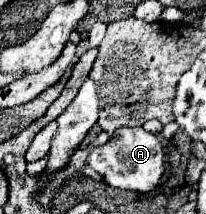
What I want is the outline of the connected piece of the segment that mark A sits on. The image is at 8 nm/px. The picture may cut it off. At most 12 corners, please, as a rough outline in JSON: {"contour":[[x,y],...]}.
{"contour":[[123,126],[87,164],[121,190],[151,192],[165,174],[159,132]]}

